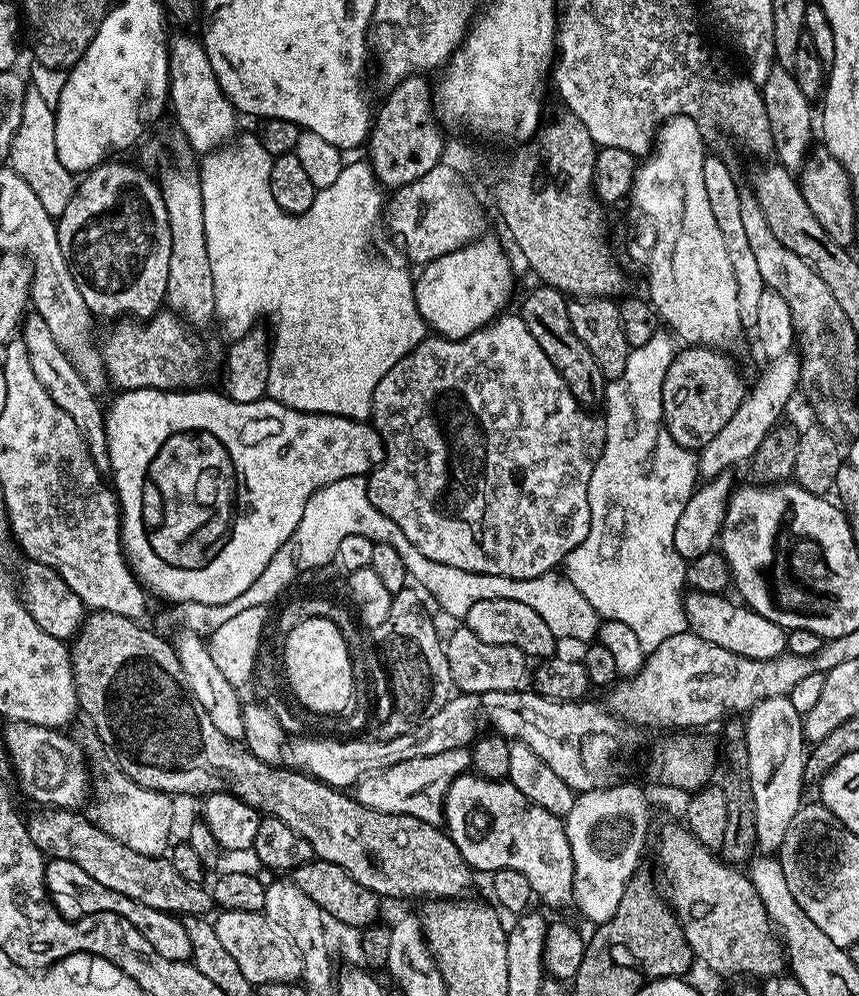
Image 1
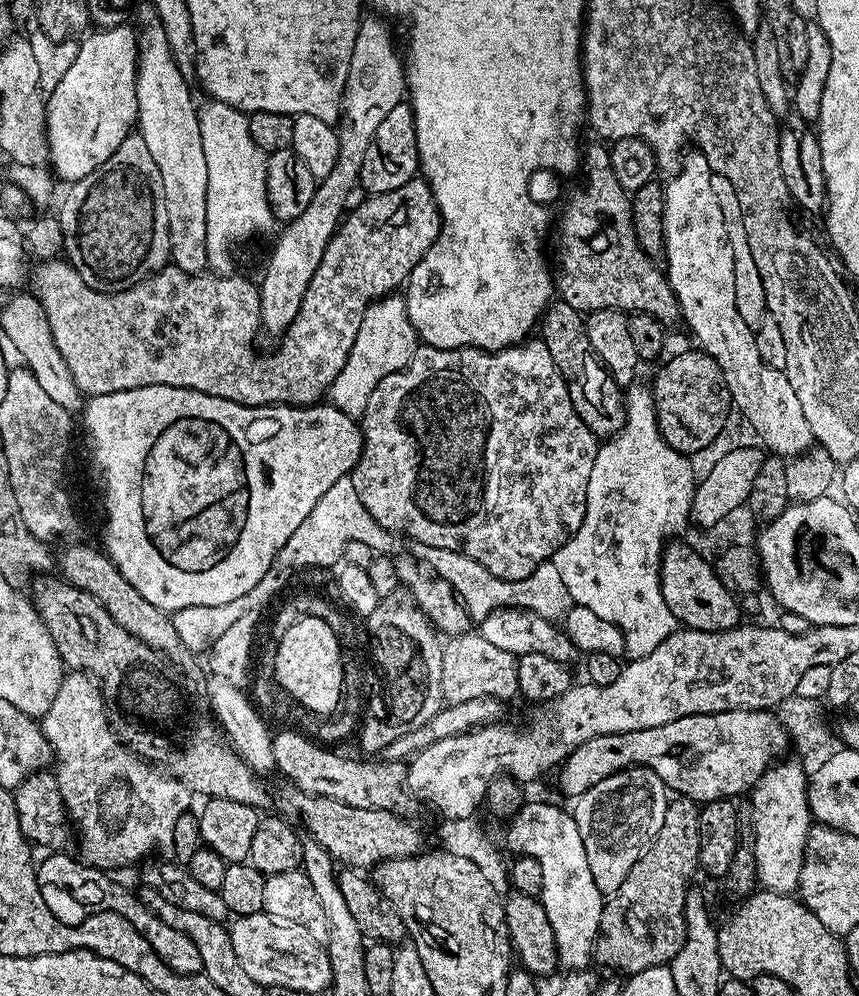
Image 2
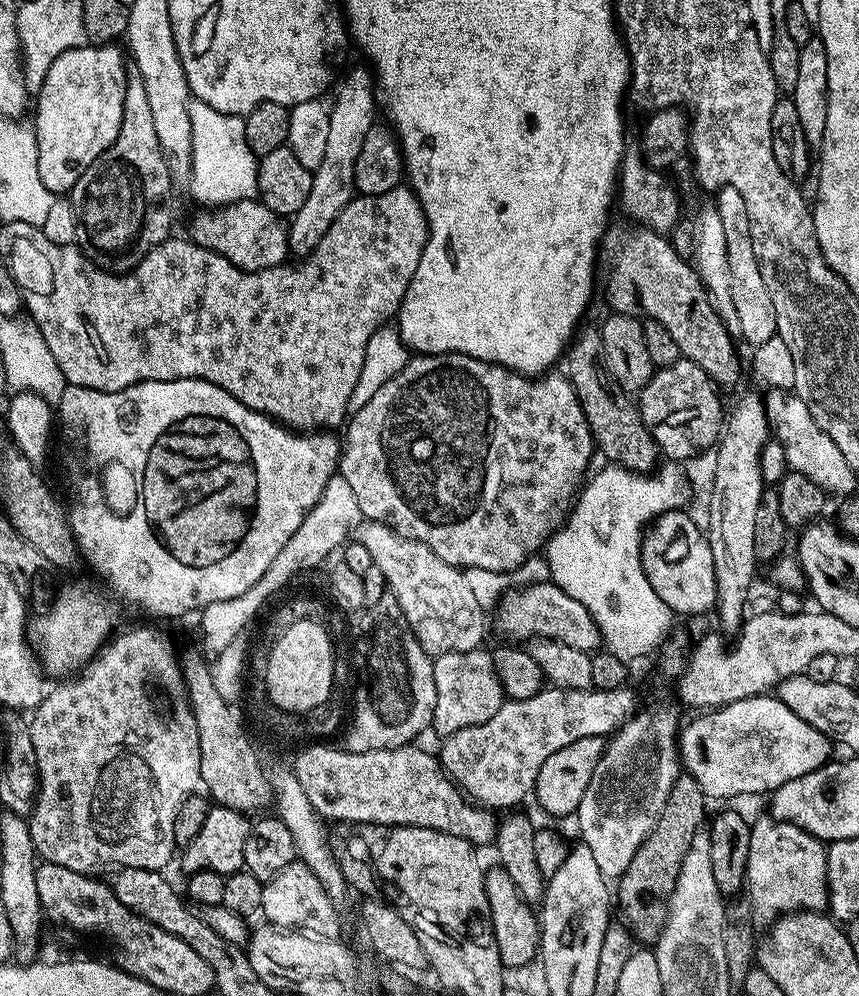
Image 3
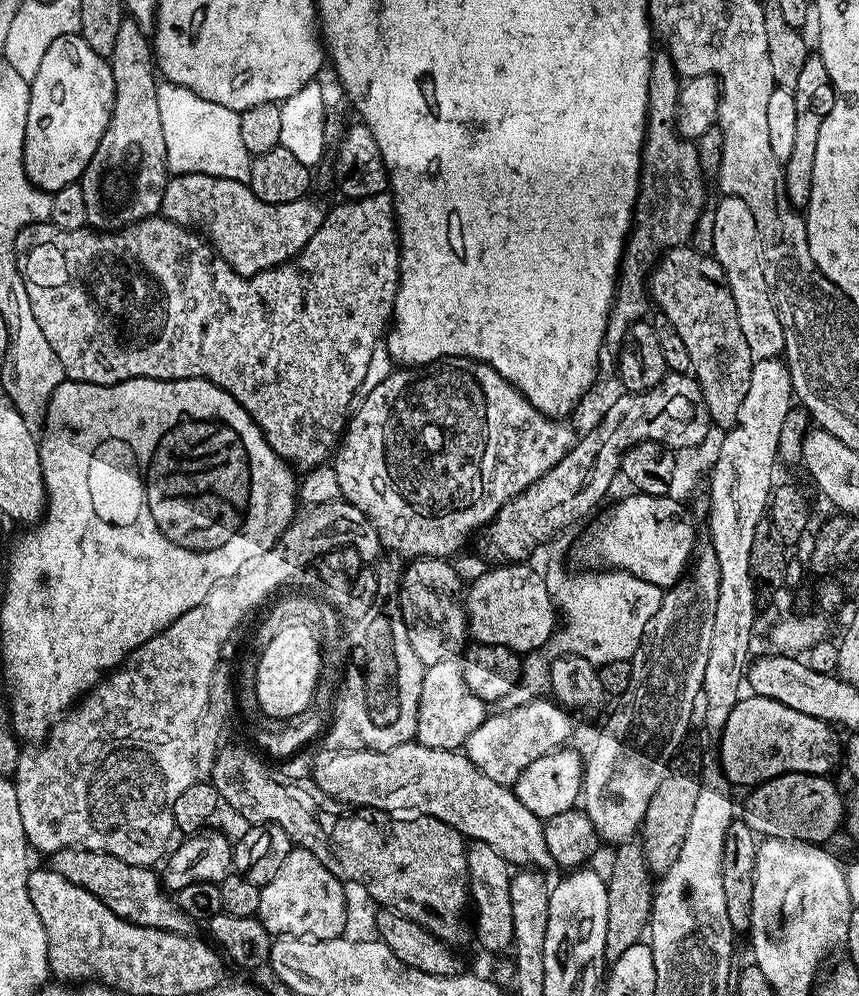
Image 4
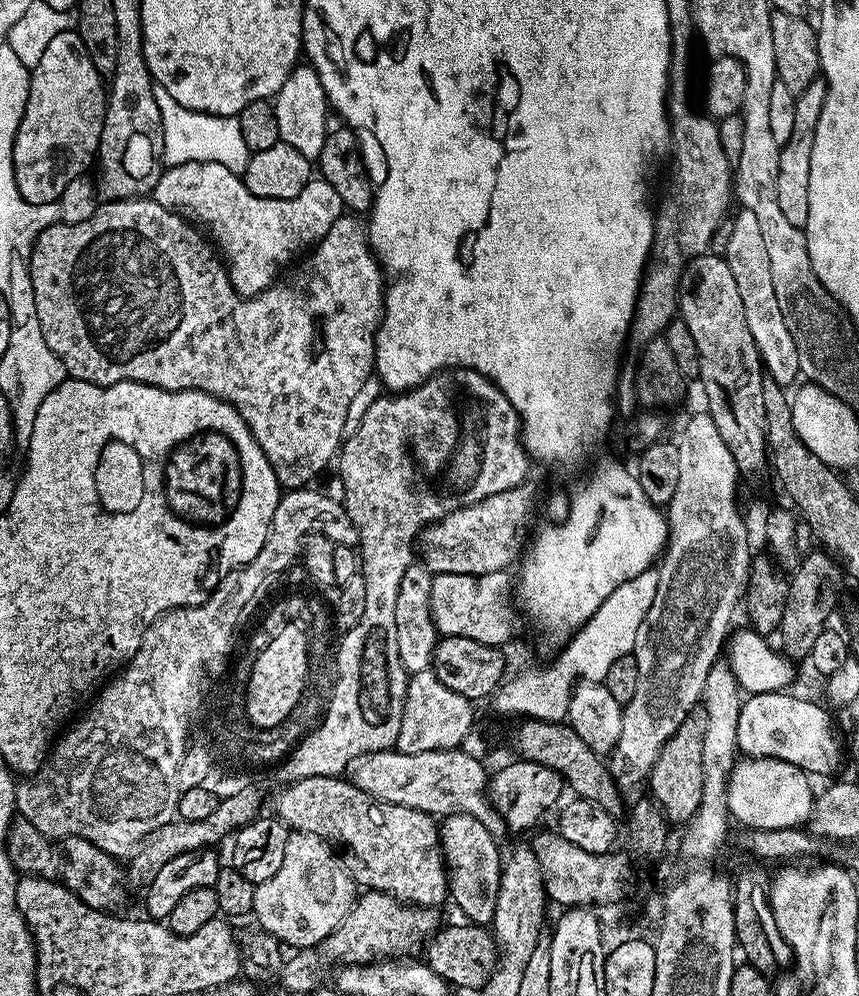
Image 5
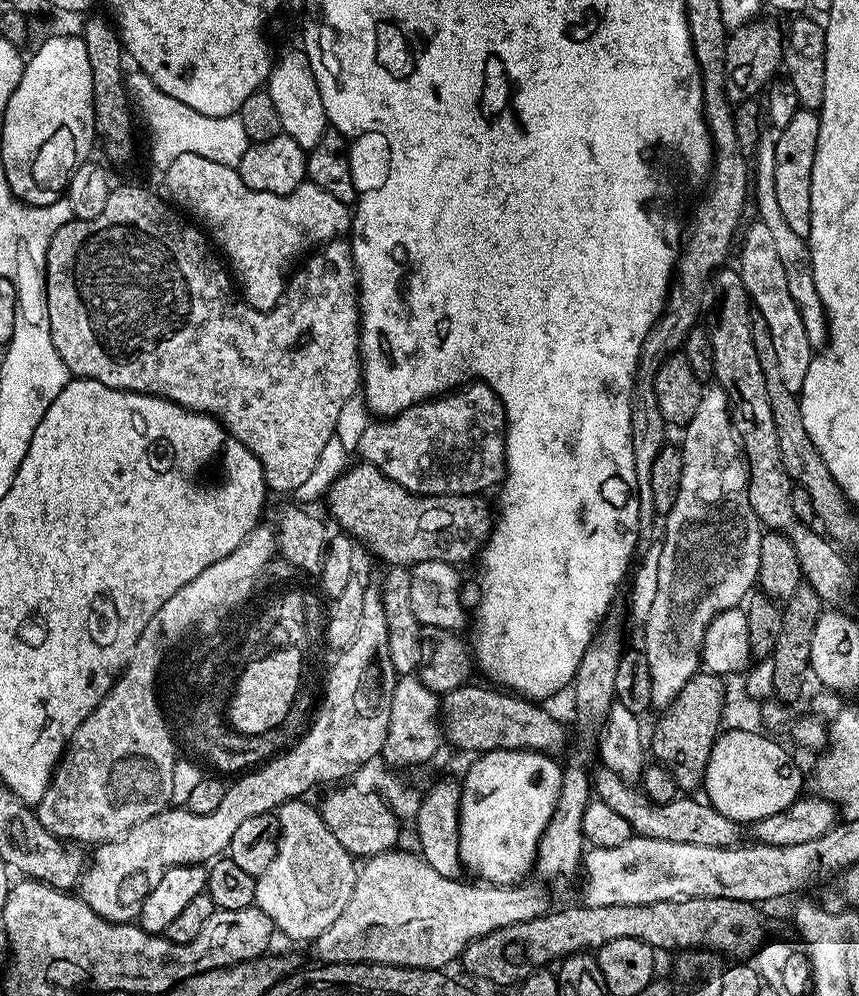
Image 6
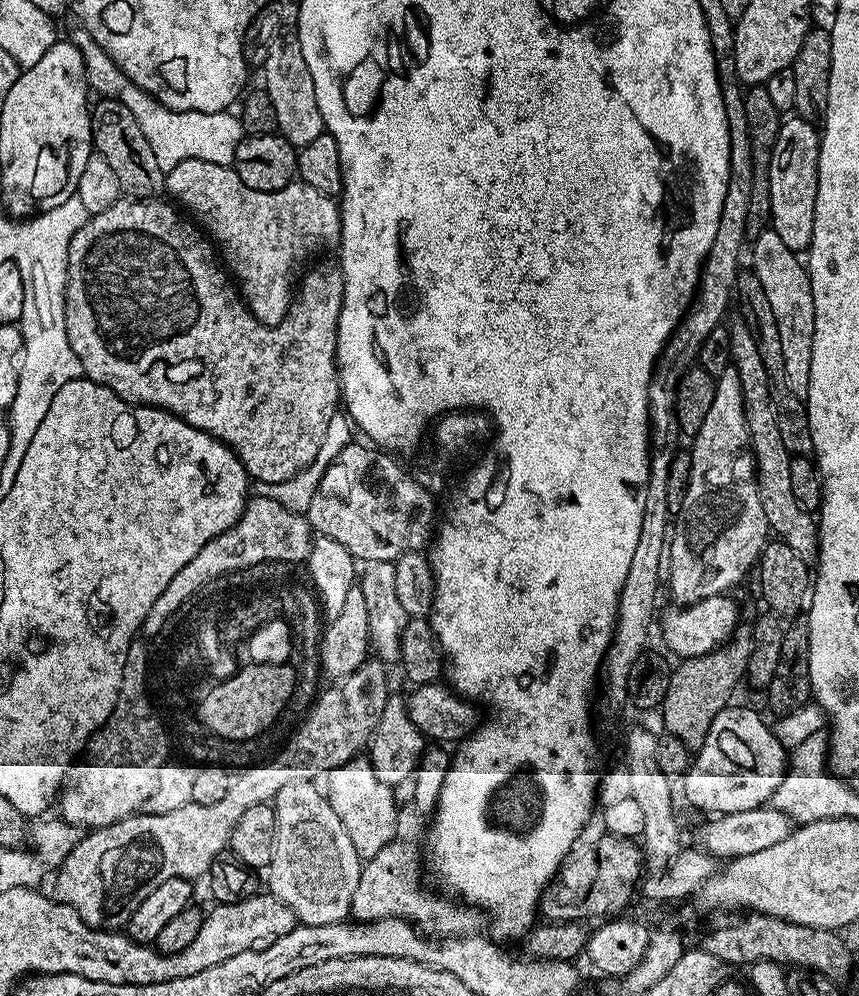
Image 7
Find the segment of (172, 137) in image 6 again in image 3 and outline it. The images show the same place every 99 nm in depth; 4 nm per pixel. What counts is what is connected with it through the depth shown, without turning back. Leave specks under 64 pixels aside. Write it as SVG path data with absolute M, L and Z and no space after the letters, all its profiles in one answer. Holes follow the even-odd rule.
M195 98L188 101L188 113L190 114L190 130L192 131L192 196L202 206L223 206L236 204L239 200L250 200L256 196L258 190L258 174L256 165L258 158L246 146L244 137L244 121L241 117L222 114L214 110L214 106L206 106L206 102Z

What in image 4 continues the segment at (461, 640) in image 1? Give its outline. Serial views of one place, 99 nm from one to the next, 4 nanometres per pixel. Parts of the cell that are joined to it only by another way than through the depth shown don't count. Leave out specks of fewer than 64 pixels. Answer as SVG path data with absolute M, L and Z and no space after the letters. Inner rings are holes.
M459 659L444 660L425 667L422 698L418 698L415 743L434 750L460 750L486 719L486 704L466 684Z

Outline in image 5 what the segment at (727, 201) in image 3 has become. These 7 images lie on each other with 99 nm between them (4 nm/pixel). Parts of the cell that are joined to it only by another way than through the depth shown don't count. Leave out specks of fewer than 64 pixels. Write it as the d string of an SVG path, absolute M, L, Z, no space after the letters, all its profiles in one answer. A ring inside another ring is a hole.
M741 207L739 211L736 217L735 215L731 217L732 229L728 232L728 241L724 244L722 255L730 266L735 281L738 282L747 325L750 326L754 342L757 343L767 379L778 382L781 386L789 386L788 384L792 383L795 385L800 376L798 350L794 346L794 338L790 338L790 330L786 330L782 310L778 310L778 298L774 294L774 278L770 278L770 258L766 255L766 242L758 226L758 217L750 214L750 210L746 207Z

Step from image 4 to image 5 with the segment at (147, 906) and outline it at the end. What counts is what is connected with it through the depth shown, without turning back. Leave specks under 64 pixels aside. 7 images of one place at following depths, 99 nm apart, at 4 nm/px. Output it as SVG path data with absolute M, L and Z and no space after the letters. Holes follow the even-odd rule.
M16 818L8 830L8 857L17 873L55 880L91 908L116 910L124 900L126 876L122 868L116 865L119 864L117 857L106 854L86 838L66 836L57 843L52 837L43 836L37 828L30 826L30 822Z

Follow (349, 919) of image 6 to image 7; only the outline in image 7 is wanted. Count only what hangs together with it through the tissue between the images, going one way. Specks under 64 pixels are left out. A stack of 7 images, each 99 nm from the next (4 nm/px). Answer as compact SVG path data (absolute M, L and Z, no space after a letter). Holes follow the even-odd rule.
M397 838L384 846L374 858L361 867L358 886L351 902L351 917L358 922L371 923L382 917L403 917L419 924L425 935L434 938L475 935L483 915L479 909L460 903L444 894L440 897L430 890L422 889L424 856L419 848L408 840Z

